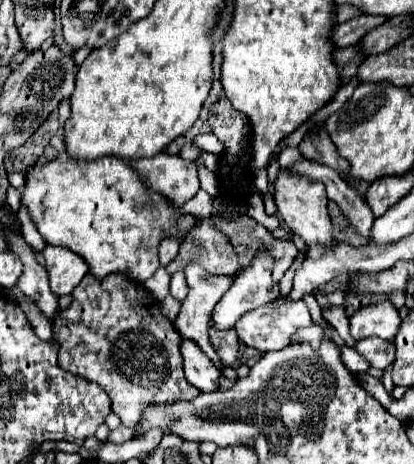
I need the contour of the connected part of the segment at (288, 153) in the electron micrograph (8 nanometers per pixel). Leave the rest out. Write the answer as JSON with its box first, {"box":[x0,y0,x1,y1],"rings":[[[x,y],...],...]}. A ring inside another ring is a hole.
{"box":[280,148,302,166],"rings":[[[284,148],[280,154],[280,166],[292,166],[296,162],[296,158],[300,158],[302,154],[298,152],[298,148]]]}

